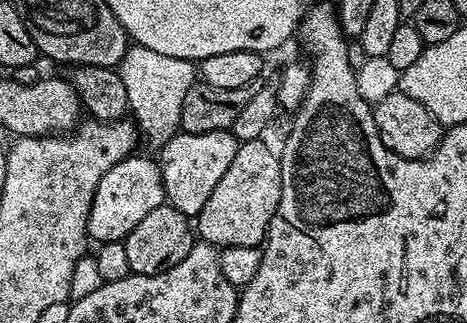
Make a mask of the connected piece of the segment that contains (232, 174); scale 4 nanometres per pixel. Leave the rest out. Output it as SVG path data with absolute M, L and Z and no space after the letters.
M267 140L242 141L236 146L236 154L226 167L226 175L210 191L210 199L206 199L206 207L194 219L194 229L201 242L217 247L260 247L263 246L272 216L276 213L278 199L282 195L282 171L280 158L275 148L267 145Z

